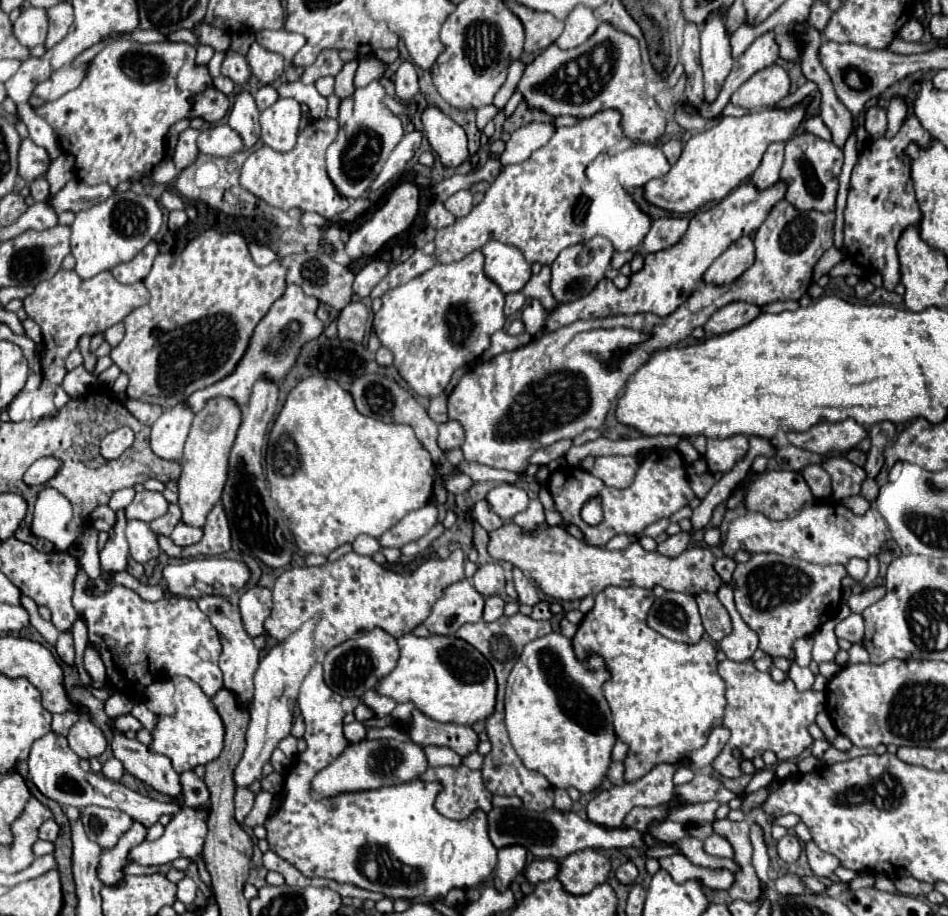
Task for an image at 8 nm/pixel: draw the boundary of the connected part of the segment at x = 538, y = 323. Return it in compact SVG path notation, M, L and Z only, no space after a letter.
M530 300L530 302L524 306L526 332L528 332L528 334L536 334L536 332L544 326L546 316L548 316L548 312L542 308L542 304L540 304L538 300Z

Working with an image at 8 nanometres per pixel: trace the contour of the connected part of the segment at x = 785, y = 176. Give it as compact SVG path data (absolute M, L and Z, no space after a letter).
M808 132L790 138L786 142L786 156L784 156L782 172L780 172L780 180L786 184L784 200L796 206L796 210L834 212L842 160L844 160L842 150L836 148L834 142L826 142Z

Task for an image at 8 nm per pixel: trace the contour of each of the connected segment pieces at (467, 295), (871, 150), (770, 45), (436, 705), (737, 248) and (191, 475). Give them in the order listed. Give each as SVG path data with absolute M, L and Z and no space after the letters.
M474 250L460 262L436 264L422 276L388 290L382 296L382 308L374 314L374 328L382 346L394 354L394 366L408 386L420 396L434 398L444 392L454 370L474 362L490 346L490 336L504 326L504 320L504 294L484 274L484 254Z
M910 116L894 138L878 138L862 148L852 172L848 204L844 210L844 246L850 260L880 272L886 290L894 290L900 282L896 242L906 226L920 222L920 208L910 180L910 162L904 154L904 148L910 142L916 142L918 146L930 144L930 134L920 126L916 116Z
M768 32L768 34L762 34L760 38L756 38L748 48L746 52L736 60L732 72L728 74L726 82L724 82L724 88L720 92L720 96L716 98L716 102L712 104L702 104L700 108L700 116L704 118L712 118L716 114L720 114L720 110L730 102L730 96L732 92L744 84L754 72L774 64L778 60L778 50L776 50L776 38L774 38L774 32Z
M406 634L398 638L400 646L400 660L396 668L380 680L378 692L384 696L394 698L396 702L414 702L414 706L438 722L452 722L452 724L466 724L472 726L478 720L486 720L494 706L496 706L496 676L490 662L466 640L456 636L428 636L418 638L414 634Z
M742 236L722 252L704 274L706 284L730 284L740 278L754 262L754 242L750 236Z
M212 398L206 402L204 410L194 416L186 446L184 446L184 458L182 458L182 474L178 480L178 504L182 510L182 522L190 526L204 526L208 512L216 502L220 502L222 488L226 484L226 474L228 474L228 454L232 450L232 442L236 438L236 430L240 428L242 422L242 410L236 406L236 402L228 402L228 398Z

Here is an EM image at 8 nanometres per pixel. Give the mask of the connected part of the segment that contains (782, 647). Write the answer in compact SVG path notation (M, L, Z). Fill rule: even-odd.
M754 554L748 562L736 564L736 570L732 574L732 590L736 608L742 616L742 620L760 636L760 642L764 644L764 652L772 658L786 656L792 658L792 642L802 636L812 636L820 624L834 618L840 610L842 600L842 578L848 576L844 566L820 566L810 564L798 558L786 558L780 554Z

